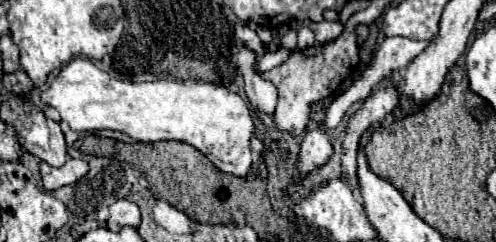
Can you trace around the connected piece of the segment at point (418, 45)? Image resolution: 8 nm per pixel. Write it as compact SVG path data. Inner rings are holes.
M386 38L386 40L380 44L378 52L374 54L372 62L368 62L366 66L360 66L360 68L358 68L358 78L356 78L356 82L354 82L342 96L338 96L338 98L326 108L324 126L326 126L326 128L336 128L336 126L340 124L344 112L348 110L348 106L352 106L352 104L358 102L358 100L364 100L364 98L366 98L386 76L390 76L394 70L404 70L428 44L430 44L428 40L420 42L420 40L412 40L412 38ZM328 110L332 110L332 112L328 112Z

